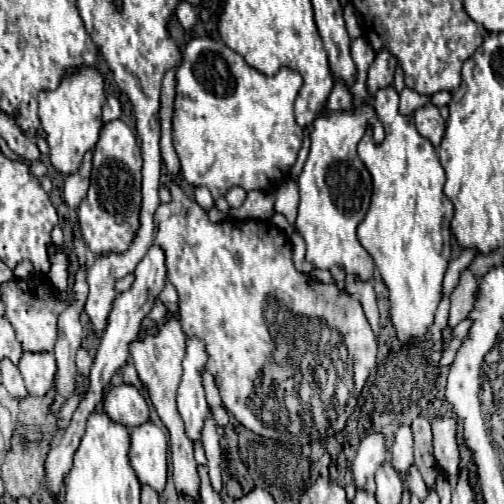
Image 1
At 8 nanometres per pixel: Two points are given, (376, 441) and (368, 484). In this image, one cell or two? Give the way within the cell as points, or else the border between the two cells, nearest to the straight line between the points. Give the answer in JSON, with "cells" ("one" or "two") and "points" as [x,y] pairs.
{"cells":"one","points":[[370,482]]}

